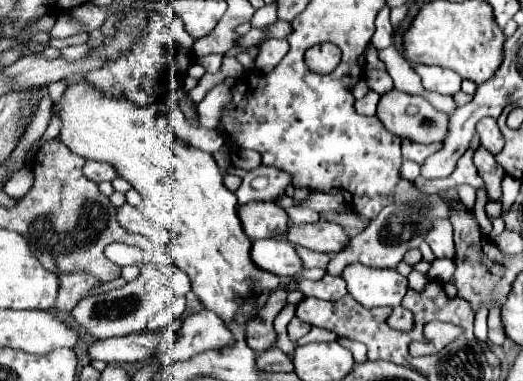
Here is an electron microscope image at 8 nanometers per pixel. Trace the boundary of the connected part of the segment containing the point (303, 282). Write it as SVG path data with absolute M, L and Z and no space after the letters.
M324 275L318 281L308 281L308 279L298 279L296 285L288 285L292 287L300 287L300 291L306 297L316 297L316 299L324 299L324 301L338 301L346 295L346 283L340 277L332 277L332 275Z

